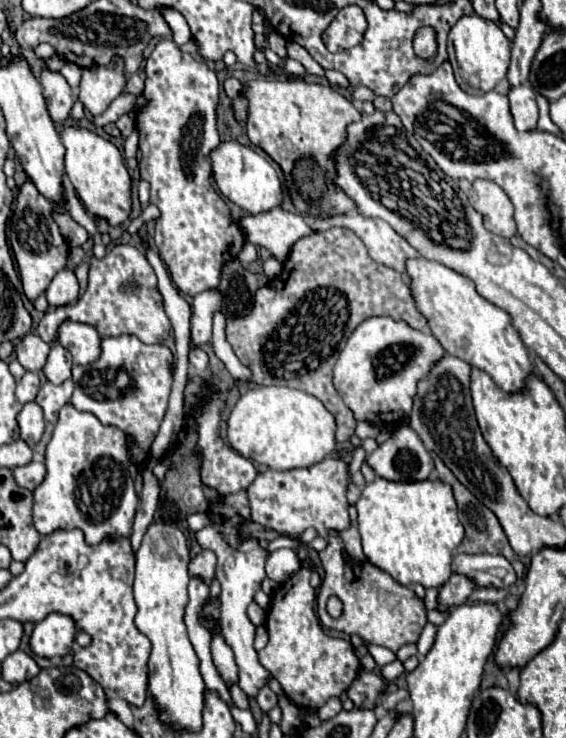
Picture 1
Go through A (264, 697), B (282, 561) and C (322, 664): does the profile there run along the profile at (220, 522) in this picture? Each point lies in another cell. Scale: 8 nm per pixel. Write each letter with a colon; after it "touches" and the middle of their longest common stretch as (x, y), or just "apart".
A: touches (258, 692)
B: touches (264, 566)
C: touches (262, 665)

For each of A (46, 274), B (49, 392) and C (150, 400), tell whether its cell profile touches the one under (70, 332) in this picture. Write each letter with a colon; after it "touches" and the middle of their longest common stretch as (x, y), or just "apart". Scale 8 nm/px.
A: apart
B: apart
C: touches (95, 359)

